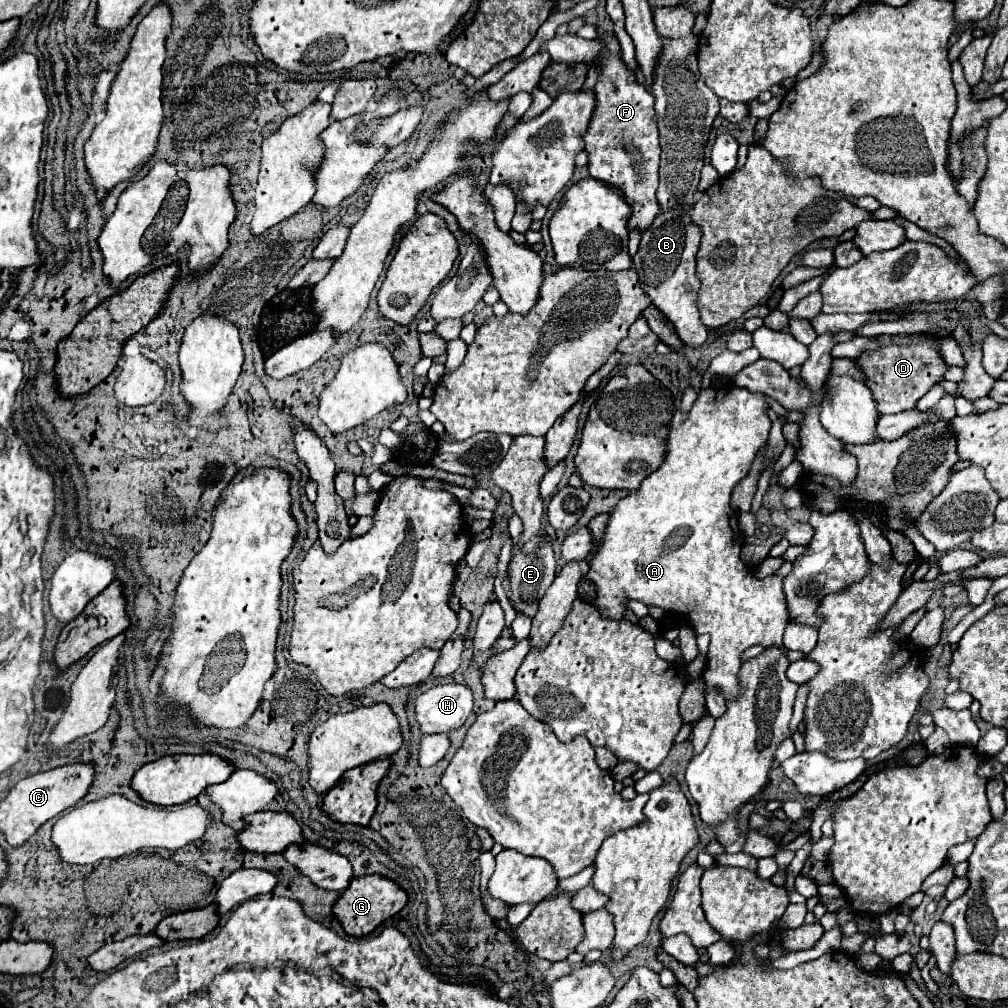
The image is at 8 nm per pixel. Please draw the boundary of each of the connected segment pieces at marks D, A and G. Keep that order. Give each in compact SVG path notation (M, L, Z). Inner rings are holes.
M934 341L918 343L918 345L882 345L876 351L860 353L854 363L860 367L860 371L866 377L866 387L872 391L872 397L876 401L878 413L900 413L914 409L918 399L924 397L932 385L936 385L944 373L948 371L948 365L944 363L940 349Z
M734 383L714 389L700 389L698 391L698 399L694 403L694 407L690 409L688 417L684 419L684 423L678 427L678 431L670 431L666 437L666 451L664 451L664 461L662 465L652 471L638 487L638 491L630 491L626 497L622 497L614 509L610 511L610 519L606 523L606 531L602 537L602 543L596 547L594 555L590 557L590 563L586 567L586 579L592 581L596 585L596 601L594 607L608 619L614 621L622 621L624 613L628 611L628 605L622 599L638 599L644 605L652 605L652 607L660 607L662 611L674 611L680 615L686 615L694 627L696 633L708 633L710 635L710 647L708 647L708 667L704 671L704 689L706 693L718 689L726 701L738 699L738 695L742 695L742 685L738 679L738 671L742 667L742 653L746 649L750 649L752 645L762 645L762 647L780 647L782 649L782 635L786 629L786 601L782 599L782 577L778 575L770 575L766 579L756 579L754 571L742 563L740 559L740 549L744 543L744 535L738 529L738 513L734 513L734 509L730 507L730 495L732 489L736 487L736 483L740 479L744 479L748 475L748 469L756 457L756 453L760 451L760 447L768 441L768 433L770 433L770 419L766 415L768 405L764 401L764 395L754 395L750 391L742 391L742 387L734 387Z
M362 875L354 877L350 885L342 891L342 895L334 903L334 917L342 923L346 935L352 937L364 937L372 933L380 923L396 915L408 901L408 895L390 879L378 877L378 875Z

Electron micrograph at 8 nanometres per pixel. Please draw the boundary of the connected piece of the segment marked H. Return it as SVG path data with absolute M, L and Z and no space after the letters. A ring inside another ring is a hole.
M460 683L436 685L414 701L422 733L448 733L464 725L472 711L472 691Z

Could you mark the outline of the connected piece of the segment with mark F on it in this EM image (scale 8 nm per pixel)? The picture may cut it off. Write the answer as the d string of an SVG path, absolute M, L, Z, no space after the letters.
M602 35L600 43L602 43L600 53L594 59L594 65L598 67L598 81L594 85L596 107L588 131L584 133L588 171L590 177L622 191L626 203L630 203L632 207L632 215L628 219L628 231L632 229L646 231L652 225L654 217L660 213L656 201L660 145L658 145L654 97L646 91L644 85L636 81L636 75L626 67L616 37Z

